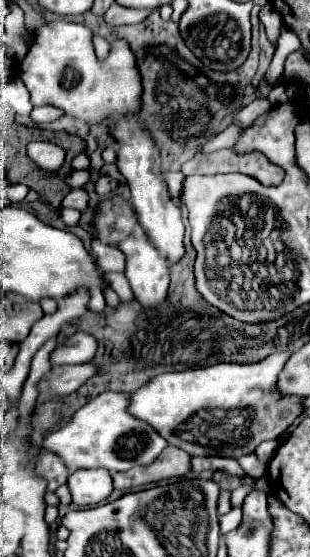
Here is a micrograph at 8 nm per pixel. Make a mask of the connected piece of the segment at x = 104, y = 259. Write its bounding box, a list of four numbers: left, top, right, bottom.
[91,238,125,272]

